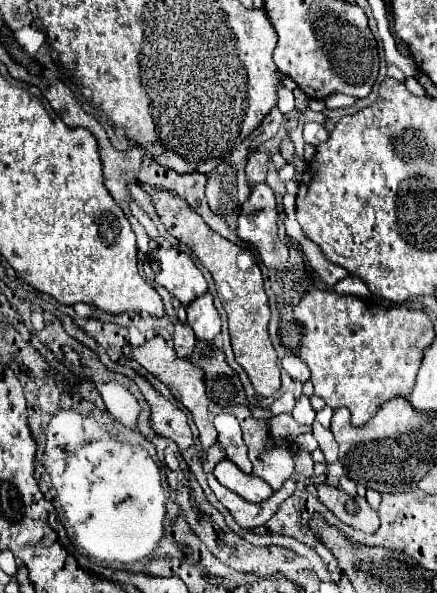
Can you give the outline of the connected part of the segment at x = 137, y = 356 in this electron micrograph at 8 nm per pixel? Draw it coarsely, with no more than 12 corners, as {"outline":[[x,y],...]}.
{"outline":[[162,336],[132,348],[130,358],[166,384],[194,416],[200,442],[216,430],[204,372],[178,358]]}

